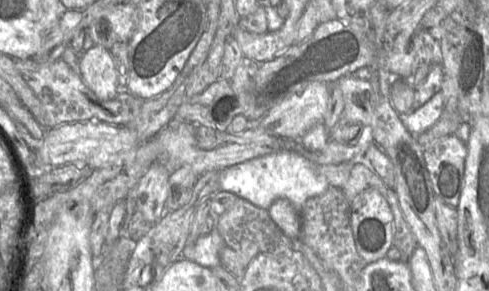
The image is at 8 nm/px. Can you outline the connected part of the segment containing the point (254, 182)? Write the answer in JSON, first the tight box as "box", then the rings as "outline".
{"box":[219,149,330,214],"outline":[[[281,149],[271,154],[227,168],[219,174],[219,191],[226,191],[268,210],[280,198],[287,199],[300,214],[306,201],[323,194],[330,186],[328,179],[318,170],[318,164],[302,153]]]}

